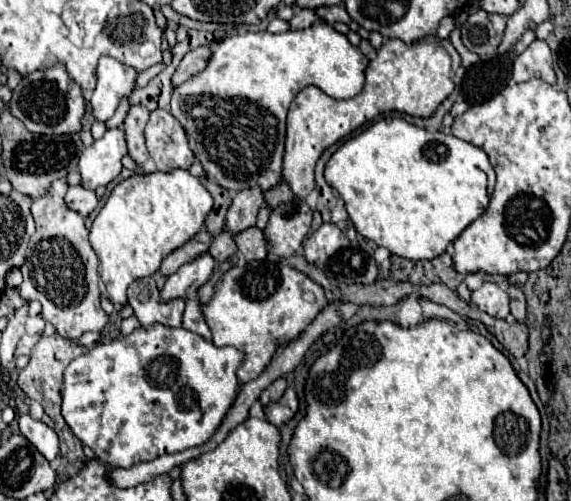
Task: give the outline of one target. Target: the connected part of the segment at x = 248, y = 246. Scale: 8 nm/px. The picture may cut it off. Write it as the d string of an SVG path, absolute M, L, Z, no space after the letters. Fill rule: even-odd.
M249 227L247 231L239 233L233 237L239 251L243 253L243 257L247 261L255 261L255 259L265 259L267 257L267 243L263 237L263 231L257 227Z

